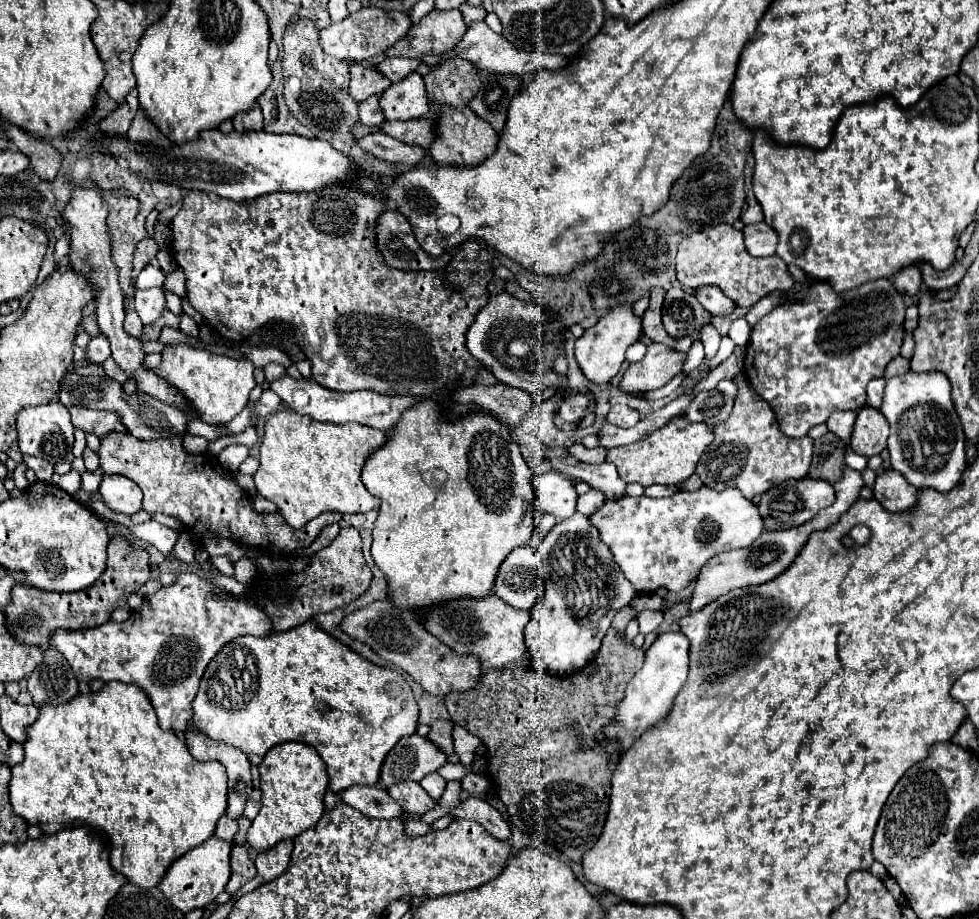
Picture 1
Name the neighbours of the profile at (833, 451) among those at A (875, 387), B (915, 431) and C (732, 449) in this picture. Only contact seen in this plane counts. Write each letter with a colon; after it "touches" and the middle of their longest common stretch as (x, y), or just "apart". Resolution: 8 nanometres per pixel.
A: apart
B: apart
C: touches (811, 458)

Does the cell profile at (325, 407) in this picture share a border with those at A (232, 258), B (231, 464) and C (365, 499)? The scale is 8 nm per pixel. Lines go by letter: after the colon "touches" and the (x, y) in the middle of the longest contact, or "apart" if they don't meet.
A: touches (363, 389)
B: apart
C: touches (335, 423)

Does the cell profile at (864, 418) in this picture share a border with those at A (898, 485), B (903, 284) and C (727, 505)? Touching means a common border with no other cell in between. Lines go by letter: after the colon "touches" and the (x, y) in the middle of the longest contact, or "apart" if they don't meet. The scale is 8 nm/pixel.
A: apart
B: apart
C: apart

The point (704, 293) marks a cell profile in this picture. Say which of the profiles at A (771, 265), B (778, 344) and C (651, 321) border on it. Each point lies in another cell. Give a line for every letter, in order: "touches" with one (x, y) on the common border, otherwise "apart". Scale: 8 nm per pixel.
A: touches (721, 290)
B: apart
C: apart

